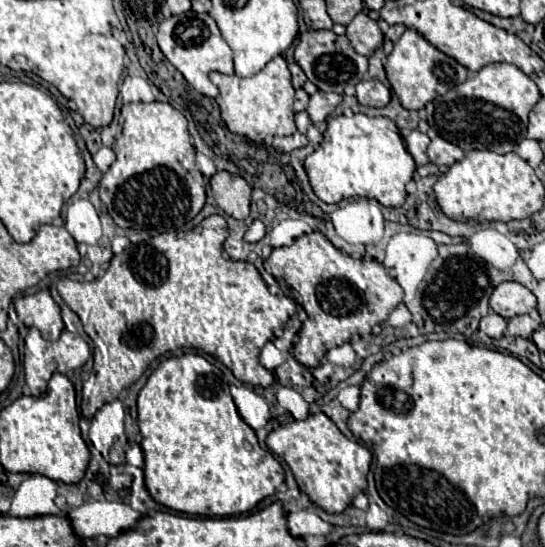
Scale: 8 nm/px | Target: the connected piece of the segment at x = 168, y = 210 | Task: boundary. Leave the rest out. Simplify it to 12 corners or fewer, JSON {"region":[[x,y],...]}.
{"region":[[124,104],[100,200],[120,228],[184,230],[206,202],[186,118]]}

